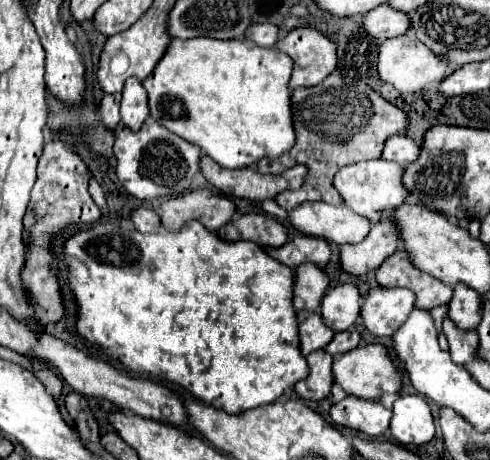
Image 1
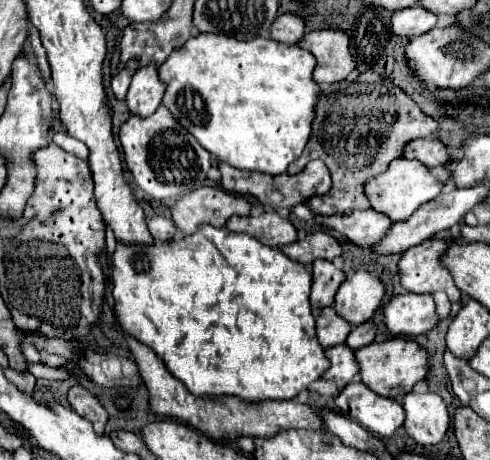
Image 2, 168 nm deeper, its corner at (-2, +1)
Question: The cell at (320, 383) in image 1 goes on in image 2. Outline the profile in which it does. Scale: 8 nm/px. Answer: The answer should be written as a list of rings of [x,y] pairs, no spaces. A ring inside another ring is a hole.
[[[346,344],[326,348],[326,356],[330,360],[330,368],[322,376],[324,380],[334,380],[338,388],[344,388],[348,382],[352,382],[354,376],[358,376],[360,370],[354,358],[354,350],[350,350]]]

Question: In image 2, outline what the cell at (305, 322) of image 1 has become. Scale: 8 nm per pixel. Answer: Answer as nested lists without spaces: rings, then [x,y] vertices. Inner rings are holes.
[[[332,306],[314,310],[314,318],[316,318],[318,340],[320,340],[320,344],[324,348],[330,348],[330,346],[346,342],[352,326],[350,326],[350,322],[340,318]]]

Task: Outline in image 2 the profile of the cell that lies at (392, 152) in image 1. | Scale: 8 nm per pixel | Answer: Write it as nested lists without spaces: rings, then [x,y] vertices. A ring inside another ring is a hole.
[[[436,136],[412,140],[412,142],[406,146],[406,152],[404,152],[404,154],[406,154],[406,158],[420,160],[420,162],[426,164],[428,168],[444,166],[444,164],[450,162],[450,156],[448,156],[446,146],[444,146]]]

